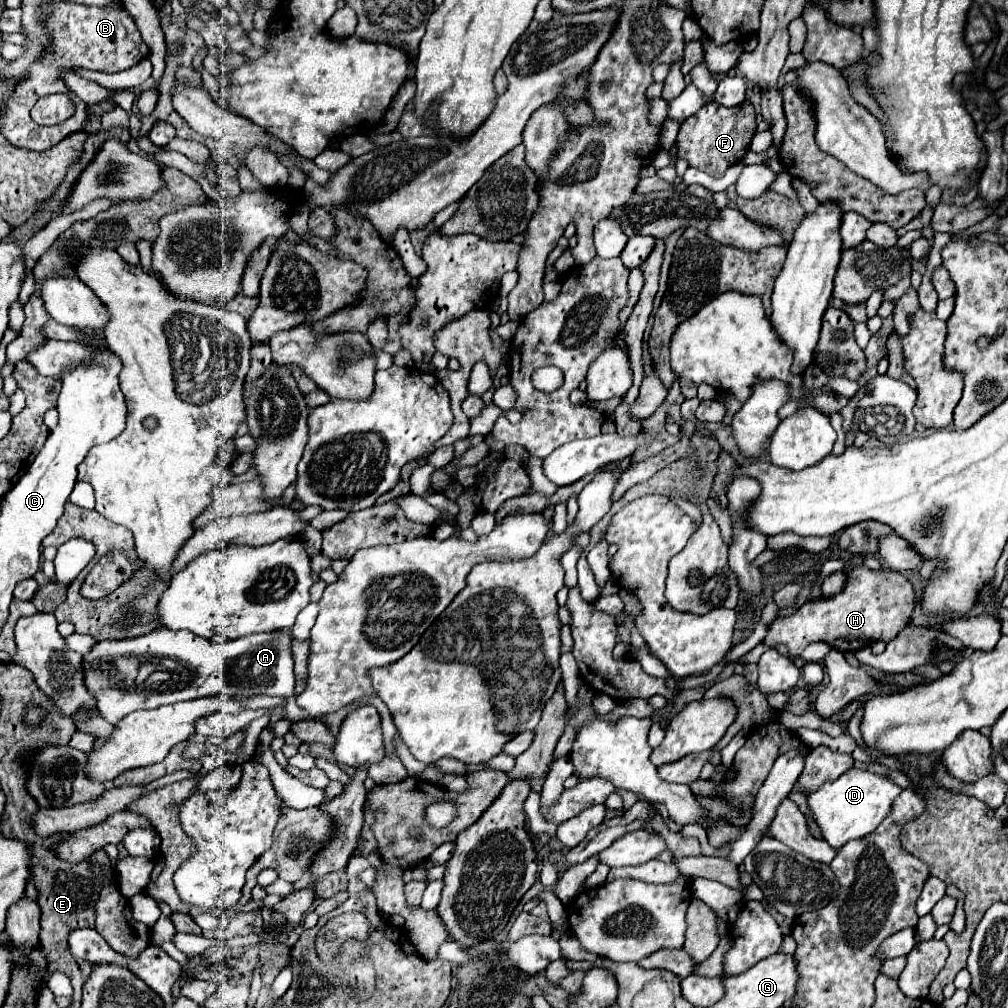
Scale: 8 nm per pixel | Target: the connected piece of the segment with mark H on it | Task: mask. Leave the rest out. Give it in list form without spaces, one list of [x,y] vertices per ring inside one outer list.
[[[860,566],[848,574],[846,588],[840,594],[832,598],[806,602],[798,608],[796,614],[774,620],[768,628],[764,644],[768,648],[784,644],[790,656],[800,656],[800,652],[814,642],[834,644],[834,640],[840,641],[841,647],[837,649],[841,652],[855,652],[870,645],[874,640],[890,642],[908,624],[910,614],[914,610],[914,600],[916,600],[914,586],[900,572],[894,570],[874,572]]]

